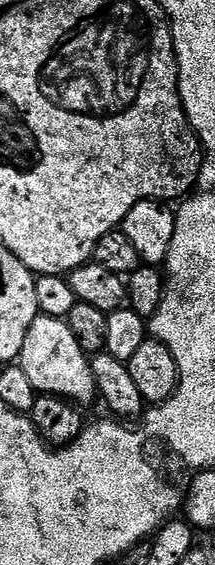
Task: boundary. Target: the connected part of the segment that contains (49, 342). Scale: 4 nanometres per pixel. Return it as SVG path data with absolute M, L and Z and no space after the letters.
M41 314L36 317L28 330L28 338L24 338L20 367L40 394L62 396L79 406L87 406L96 400L98 388L91 368L91 357L82 349L80 342L76 342L65 320Z

